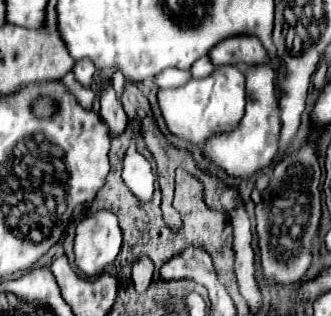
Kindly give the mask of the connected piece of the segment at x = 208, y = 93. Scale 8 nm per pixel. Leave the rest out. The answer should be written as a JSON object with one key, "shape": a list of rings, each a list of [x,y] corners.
{"shape":[[[235,64],[217,66],[205,78],[189,80],[175,90],[159,90],[157,102],[171,134],[185,142],[201,144],[201,140],[207,140],[213,132],[225,132],[225,128],[233,128],[233,124],[241,120],[245,110],[245,74]]]}

